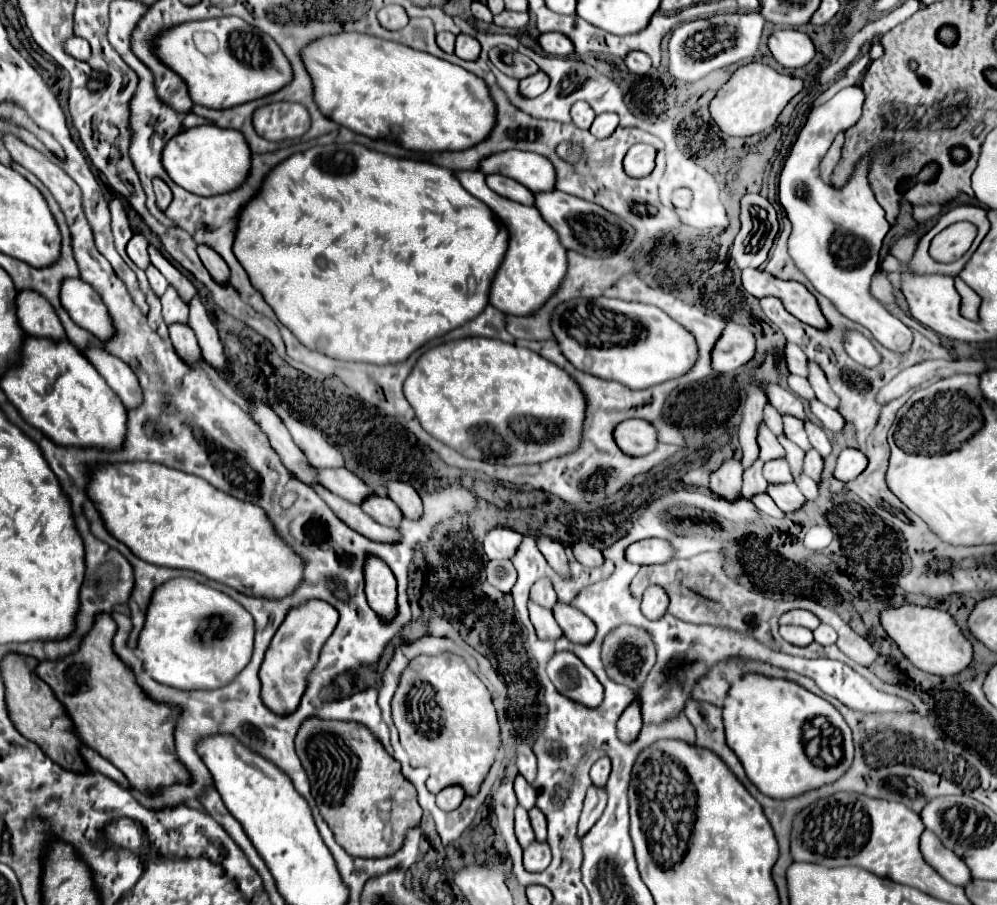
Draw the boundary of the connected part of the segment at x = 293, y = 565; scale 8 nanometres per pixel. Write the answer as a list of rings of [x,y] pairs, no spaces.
[[[155,462],[111,464],[93,470],[89,498],[101,512],[107,530],[145,562],[199,572],[249,598],[285,598],[299,588],[299,582],[303,582],[303,556],[277,534],[267,512],[253,502],[243,502],[223,490],[215,490],[215,486],[203,478]]]

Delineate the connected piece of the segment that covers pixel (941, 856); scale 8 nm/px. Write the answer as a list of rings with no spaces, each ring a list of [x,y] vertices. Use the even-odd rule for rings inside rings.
[[[925,830],[921,836],[921,852],[925,860],[951,884],[955,886],[967,886],[971,882],[971,870],[967,870],[967,864],[963,858],[959,858],[955,852],[947,850],[931,830]]]

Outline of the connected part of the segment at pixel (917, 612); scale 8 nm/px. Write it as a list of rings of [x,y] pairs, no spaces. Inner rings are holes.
[[[905,604],[901,608],[881,612],[881,626],[887,630],[889,638],[897,642],[899,650],[923,672],[937,676],[955,676],[963,672],[973,660],[971,642],[965,638],[953,616],[945,610]]]

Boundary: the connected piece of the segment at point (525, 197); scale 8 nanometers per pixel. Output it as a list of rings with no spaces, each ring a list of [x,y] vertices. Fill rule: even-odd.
[[[491,174],[491,176],[487,176],[487,186],[509,200],[515,200],[515,202],[525,204],[525,206],[535,206],[535,194],[531,190],[527,190],[523,184],[511,180],[507,176]]]

